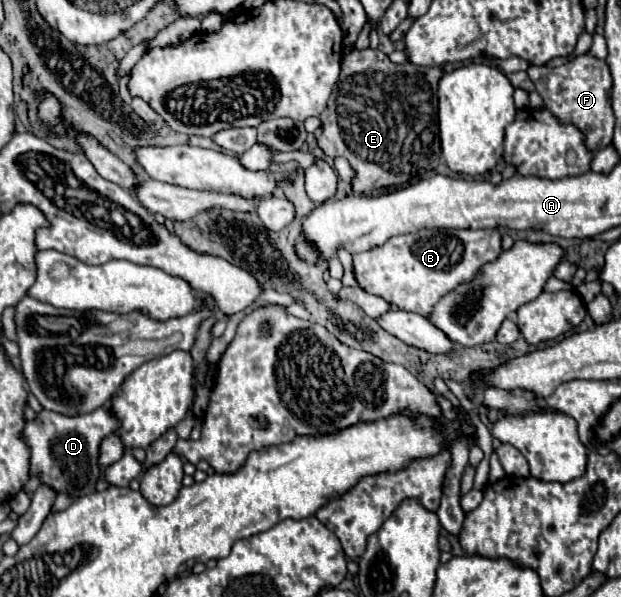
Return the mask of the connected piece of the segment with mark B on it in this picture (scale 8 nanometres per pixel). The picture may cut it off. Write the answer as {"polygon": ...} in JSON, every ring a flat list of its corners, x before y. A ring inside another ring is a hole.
{"polygon":[[497,228,479,230,419,230,407,236,393,236,387,244,353,256,359,286,381,296,399,310,429,316,431,308,459,284,475,280,479,268,501,256,501,232]]}

